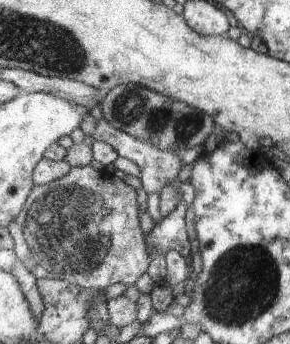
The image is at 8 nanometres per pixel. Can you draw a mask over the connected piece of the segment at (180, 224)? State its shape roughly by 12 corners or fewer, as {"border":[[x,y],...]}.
{"border":[[186,201],[156,223],[146,209],[140,221],[150,259],[174,249],[192,253]]}

